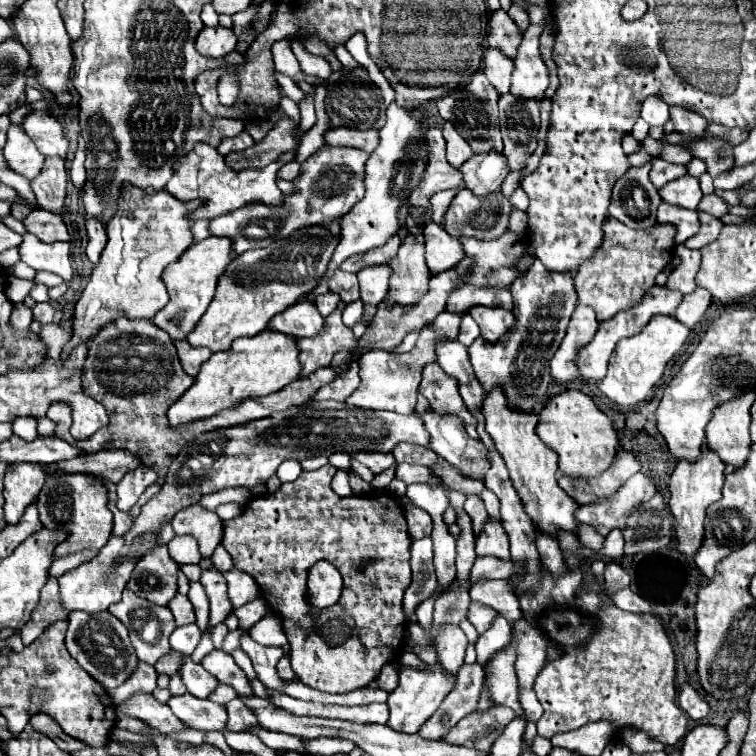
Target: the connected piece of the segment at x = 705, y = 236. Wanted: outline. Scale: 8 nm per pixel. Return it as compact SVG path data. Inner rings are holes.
M700 212L700 232L696 236L692 236L690 240L686 240L684 246L686 248L702 248L702 246L714 242L718 238L720 230L722 230L722 222L718 218L710 216L706 212Z

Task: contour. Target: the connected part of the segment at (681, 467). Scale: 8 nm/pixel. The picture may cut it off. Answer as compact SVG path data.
M704 446L698 460L678 460L678 466L670 478L670 512L674 516L674 536L676 536L676 550L680 550L686 556L694 556L698 548L702 546L704 536L704 516L706 508L722 498L722 484L724 484L724 472L726 464L720 460L718 454L714 454L710 448Z

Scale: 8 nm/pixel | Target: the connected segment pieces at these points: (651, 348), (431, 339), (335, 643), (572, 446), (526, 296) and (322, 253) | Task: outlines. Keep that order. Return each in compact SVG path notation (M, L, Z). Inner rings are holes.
M654 316L654 320L650 320L650 324L646 324L646 328L642 328L642 332L638 332L636 336L630 336L630 338L622 338L616 344L616 348L610 356L608 374L598 384L598 388L618 406L636 408L640 402L644 402L648 398L654 384L662 378L666 362L684 346L688 332L690 330L686 326L682 326L682 322L676 320L674 316Z
M442 312L430 328L420 332L424 338L418 338L416 346L410 352L404 354L392 354L384 350L368 350L366 354L360 356L360 386L356 388L354 394L346 400L346 404L356 406L356 408L366 408L366 410L392 410L398 414L412 414L416 408L416 394L418 386L422 380L422 368L426 364L436 362L434 360L434 344L438 344L438 336L446 336L446 340L456 340L460 332L460 314L450 314Z
M326 464L312 472L302 472L294 482L286 482L274 494L256 496L244 508L244 512L232 520L224 522L222 546L232 556L232 562L242 572L250 574L262 592L262 598L282 618L282 628L290 644L292 670L298 680L310 688L344 694L372 684L382 666L396 660L404 648L406 638L406 616L402 610L402 598L406 588L412 582L410 570L410 534L402 514L402 504L390 496L338 496L330 482L336 474L336 468ZM318 562L332 562L344 578L344 590L340 600L326 608L318 610L306 602L306 572ZM346 616L346 632L342 630L342 618Z
M566 390L544 404L538 412L536 434L558 454L558 466L568 476L598 476L610 464L620 446L610 418L580 390Z
M536 260L526 274L512 282L510 292L514 298L514 328L496 344L476 338L468 348L468 354L476 378L482 382L486 392L496 384L502 384L510 404L522 410L532 410L536 404L546 400L546 390L550 384L550 358L566 334L568 320L578 306L578 296L574 292L572 272L546 272L546 266L540 260Z
M306 226L292 232L290 238L272 242L268 248L248 250L234 258L218 282L214 300L202 320L198 320L198 328L194 328L186 338L190 346L206 346L212 352L220 352L230 348L230 344L240 336L256 336L266 330L268 320L276 316L276 312L306 298L318 286L336 244L338 236L334 236L326 226Z

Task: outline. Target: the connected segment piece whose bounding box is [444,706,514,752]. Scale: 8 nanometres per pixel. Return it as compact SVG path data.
M494 706L484 714L470 714L462 718L444 740L488 752L510 720L514 720L514 710L506 706Z

